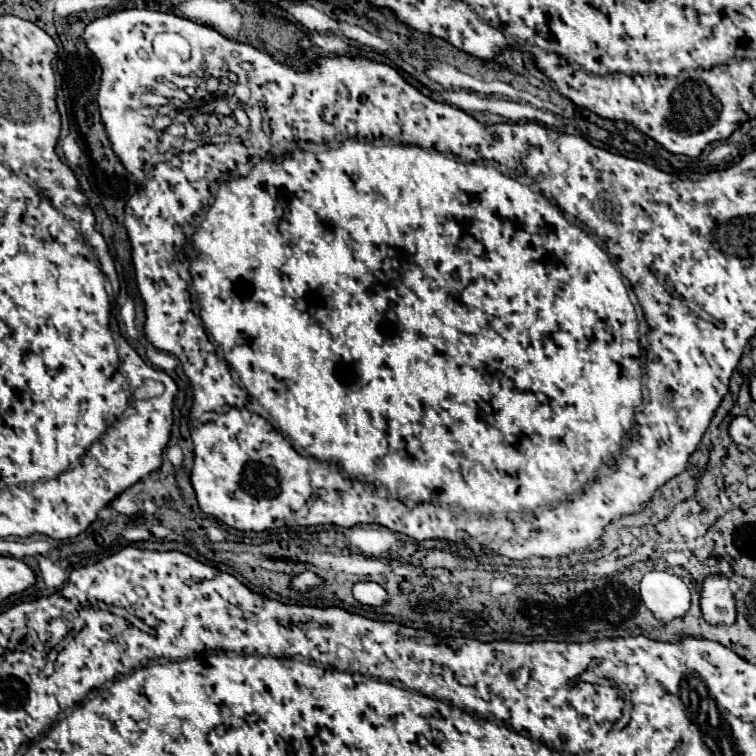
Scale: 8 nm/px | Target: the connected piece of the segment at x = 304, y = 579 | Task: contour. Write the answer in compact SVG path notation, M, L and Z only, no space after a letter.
M308 570L296 574L296 576L290 580L290 588L292 588L292 590L298 590L298 592L310 592L310 590L322 586L322 584L324 584L324 580L320 580L318 574L308 572Z

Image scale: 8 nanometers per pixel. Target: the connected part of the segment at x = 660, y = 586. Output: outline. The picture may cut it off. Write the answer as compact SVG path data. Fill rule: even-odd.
M654 572L654 576L644 576L640 582L640 594L644 606L652 616L668 624L690 610L690 590L674 574Z

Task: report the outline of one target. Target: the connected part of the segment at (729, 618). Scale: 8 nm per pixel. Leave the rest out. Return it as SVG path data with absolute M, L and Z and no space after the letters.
M724 574L708 576L700 589L702 616L710 624L733 624L736 603L730 590L730 580Z

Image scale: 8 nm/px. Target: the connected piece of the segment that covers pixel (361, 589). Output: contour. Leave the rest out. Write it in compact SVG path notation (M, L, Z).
M356 582L352 594L364 606L384 606L388 602L386 590L382 590L382 586L376 582Z

